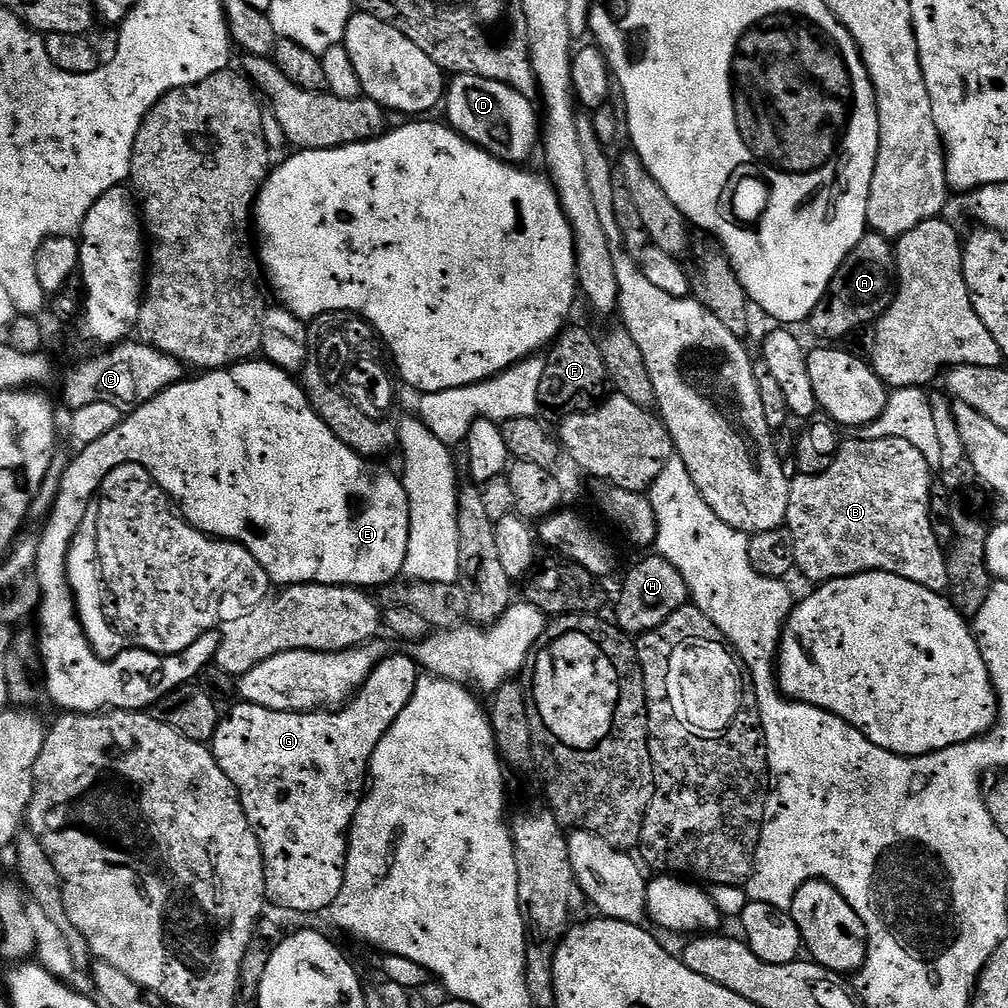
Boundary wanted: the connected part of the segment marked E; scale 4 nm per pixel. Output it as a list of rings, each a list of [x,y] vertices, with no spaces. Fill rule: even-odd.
[[[253,358],[250,360],[245,360],[239,364],[234,364],[231,368],[208,370],[205,371],[203,374],[196,374],[193,376],[196,376],[193,378],[193,380],[191,380],[191,378],[185,378],[181,380],[180,383],[175,384],[174,386],[170,386],[165,390],[165,392],[163,392],[162,394],[158,394],[152,400],[148,400],[145,404],[133,407],[131,411],[129,411],[132,413],[130,413],[129,416],[127,413],[127,415],[125,415],[123,419],[121,419],[120,424],[118,426],[114,426],[114,430],[110,430],[110,434],[105,434],[102,438],[98,438],[98,442],[90,442],[89,444],[83,445],[83,447],[81,447],[79,451],[77,451],[80,453],[78,453],[72,461],[67,461],[64,473],[61,476],[60,485],[58,486],[56,501],[54,501],[51,511],[48,513],[46,519],[43,521],[42,526],[44,526],[44,533],[41,531],[38,536],[40,545],[38,546],[38,558],[36,559],[36,573],[38,574],[38,586],[40,587],[40,607],[38,609],[38,617],[40,616],[40,624],[38,623],[38,639],[40,642],[40,660],[44,664],[44,675],[42,677],[42,684],[45,689],[48,687],[49,698],[52,699],[58,707],[64,708],[60,710],[63,710],[65,713],[91,714],[93,712],[103,712],[105,710],[119,710],[121,712],[139,712],[141,710],[147,709],[149,706],[156,704],[164,695],[166,695],[167,692],[172,692],[173,690],[175,690],[176,688],[180,688],[184,684],[195,681],[197,679],[196,675],[198,675],[199,672],[207,666],[207,664],[211,665],[213,661],[215,661],[216,648],[220,645],[219,635],[217,635],[215,631],[210,631],[202,634],[202,636],[198,638],[197,641],[194,641],[192,645],[187,646],[184,650],[182,650],[181,653],[178,653],[176,656],[164,656],[158,653],[148,652],[145,649],[132,646],[129,647],[127,650],[122,651],[120,654],[118,654],[117,657],[114,657],[113,660],[103,660],[103,658],[99,657],[98,654],[95,653],[95,650],[92,649],[87,638],[84,636],[84,632],[81,627],[73,626],[73,628],[64,628],[61,630],[60,636],[58,633],[56,633],[56,616],[72,616],[73,613],[76,612],[75,598],[72,596],[72,588],[68,584],[67,578],[67,554],[71,546],[71,540],[75,535],[75,531],[78,530],[78,526],[80,526],[80,524],[82,523],[83,514],[85,514],[86,508],[90,506],[92,501],[95,501],[97,499],[99,490],[103,485],[103,480],[108,474],[110,474],[112,470],[114,470],[115,467],[122,466],[126,463],[136,463],[142,465],[142,467],[148,470],[149,474],[153,476],[153,478],[157,482],[157,485],[162,488],[165,494],[167,494],[171,503],[175,505],[175,507],[178,509],[180,516],[184,517],[184,519],[187,520],[190,526],[196,528],[200,532],[204,532],[207,536],[220,537],[221,540],[232,540],[234,543],[238,543],[242,547],[245,547],[246,550],[248,550],[250,554],[252,554],[254,558],[256,558],[258,562],[262,564],[262,569],[266,570],[266,573],[271,576],[273,581],[279,582],[279,580],[284,580],[280,582],[283,582],[285,585],[338,584],[341,586],[358,588],[361,590],[376,590],[383,585],[393,583],[393,581],[395,581],[397,577],[399,577],[401,573],[403,573],[404,563],[406,562],[408,531],[410,530],[411,519],[408,516],[407,494],[406,490],[404,489],[401,477],[397,475],[396,472],[394,474],[392,472],[387,472],[387,470],[384,468],[379,468],[379,466],[376,465],[379,463],[373,462],[371,459],[358,455],[354,450],[350,450],[350,446],[346,446],[346,442],[342,442],[342,438],[338,438],[334,434],[334,430],[330,430],[330,426],[326,426],[326,422],[322,422],[322,418],[312,408],[312,403],[308,400],[308,396],[303,390],[301,381],[297,379],[297,377],[293,375],[293,373],[287,372],[286,370],[282,370],[281,368],[279,368],[278,366],[274,366],[273,364],[269,364],[268,361],[263,358]]]

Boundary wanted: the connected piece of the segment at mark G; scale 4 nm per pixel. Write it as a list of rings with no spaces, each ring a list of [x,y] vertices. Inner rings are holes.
[[[388,654],[377,664],[368,681],[360,687],[360,691],[339,710],[270,712],[262,706],[243,702],[236,702],[229,712],[227,709],[226,715],[221,719],[218,730],[210,742],[210,747],[218,766],[222,766],[226,778],[230,778],[230,782],[238,790],[246,818],[252,829],[256,831],[256,837],[260,843],[260,853],[264,855],[264,895],[269,905],[277,904],[278,907],[285,908],[288,912],[320,912],[323,908],[324,911],[331,909],[332,904],[338,898],[338,890],[342,890],[344,867],[348,861],[348,832],[352,829],[352,820],[356,816],[361,800],[364,799],[366,785],[370,780],[372,755],[378,742],[382,742],[382,738],[390,730],[390,726],[394,726],[398,714],[402,714],[402,710],[406,710],[416,689],[417,679],[418,665],[411,655],[392,656],[392,654]]]

